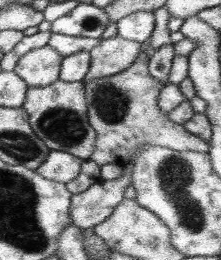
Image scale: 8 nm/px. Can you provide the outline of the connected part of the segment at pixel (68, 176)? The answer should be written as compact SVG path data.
M50 150L46 159L35 170L46 179L67 184L80 173L83 161L84 159L65 151Z

